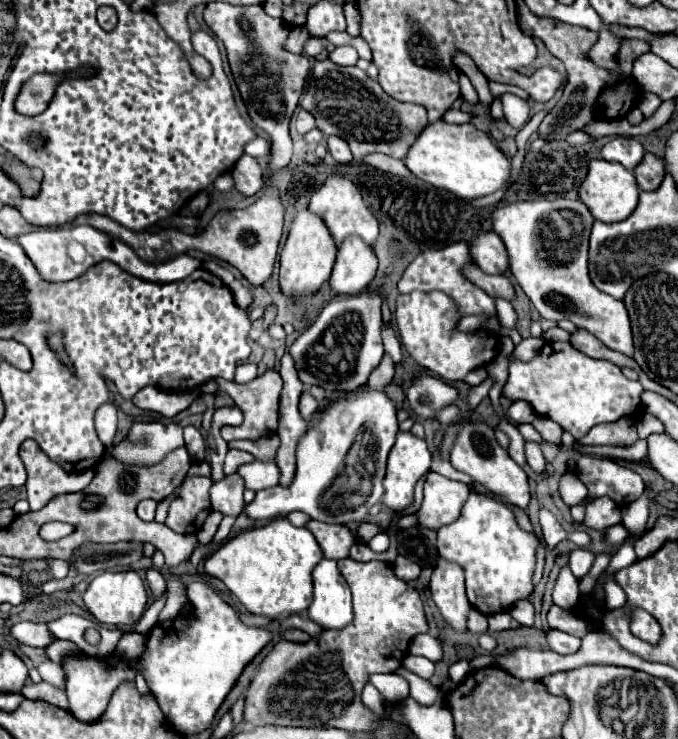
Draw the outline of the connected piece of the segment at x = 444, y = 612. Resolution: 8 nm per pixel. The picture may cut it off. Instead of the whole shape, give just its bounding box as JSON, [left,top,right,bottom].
[429,558,473,634]

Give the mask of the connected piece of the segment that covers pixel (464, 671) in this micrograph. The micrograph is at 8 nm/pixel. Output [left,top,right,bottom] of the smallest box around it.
[449,660,471,684]

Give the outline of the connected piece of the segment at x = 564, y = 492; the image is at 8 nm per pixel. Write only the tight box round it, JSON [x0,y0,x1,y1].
[559,470,587,506]

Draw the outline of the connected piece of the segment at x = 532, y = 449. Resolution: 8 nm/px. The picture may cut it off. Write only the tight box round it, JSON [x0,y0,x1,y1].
[525,442,545,472]

